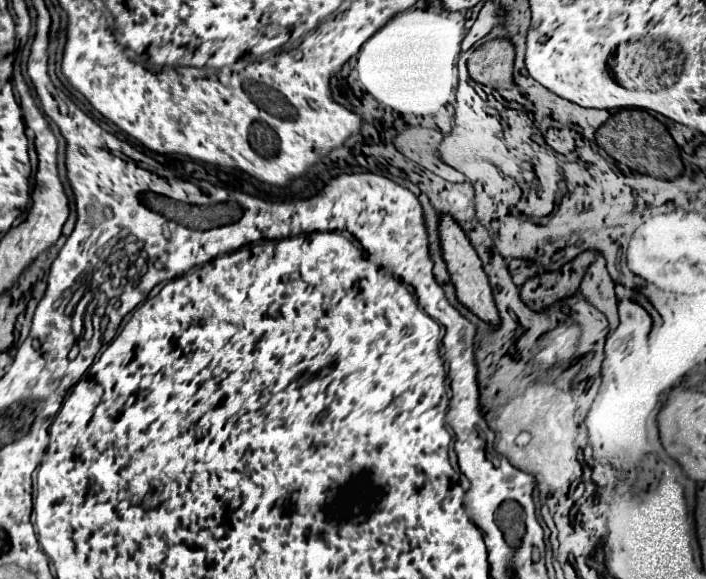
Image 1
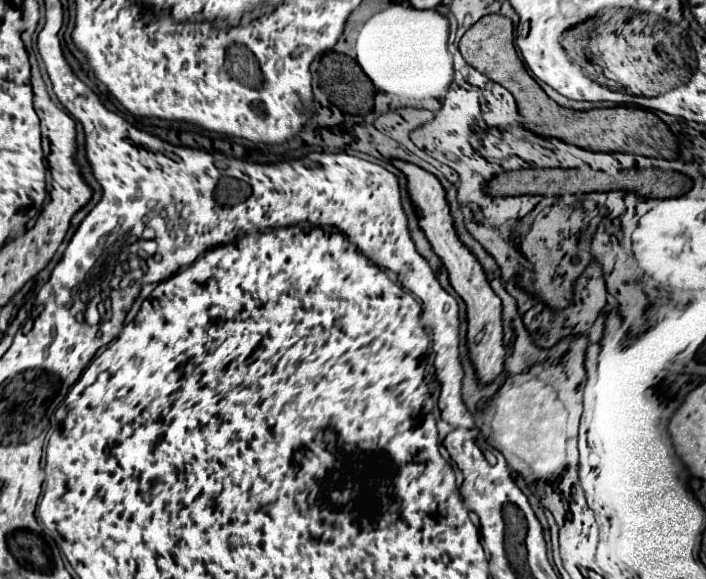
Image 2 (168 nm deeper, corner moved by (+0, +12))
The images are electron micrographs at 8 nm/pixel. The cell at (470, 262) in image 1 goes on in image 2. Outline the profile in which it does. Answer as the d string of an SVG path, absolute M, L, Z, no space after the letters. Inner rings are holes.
M393 160L393 164L405 172L407 176L407 188L411 194L411 200L419 212L419 226L425 232L427 240L431 242L435 254L441 258L441 262L445 264L447 272L449 272L449 282L453 286L453 290L465 300L467 304L467 320L469 320L469 334L467 334L467 342L469 342L469 352L471 352L471 360L475 364L479 382L487 384L491 380L495 380L501 372L503 372L503 356L505 356L505 348L503 348L503 308L501 308L501 300L499 296L491 290L485 270L481 266L481 262L477 260L477 256L459 240L455 224L453 224L453 216L449 210L449 202L445 198L445 190L441 186L441 182L429 174L427 170L409 164L409 162L401 162L401 160Z

